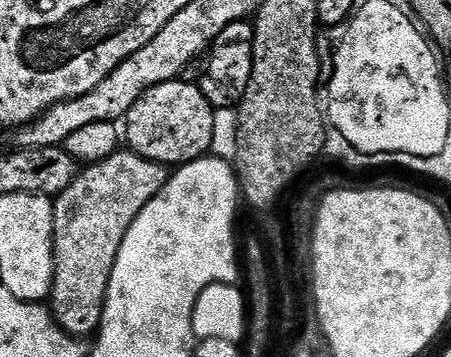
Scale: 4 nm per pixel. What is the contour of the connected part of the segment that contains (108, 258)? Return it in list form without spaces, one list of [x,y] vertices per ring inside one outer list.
[[[118,151],[98,163],[81,168],[70,187],[66,187],[66,191],[55,198],[52,254],[56,270],[52,280],[50,308],[57,323],[72,337],[88,339],[99,330],[110,287],[110,275],[114,271],[122,239],[126,231],[130,231],[134,219],[138,219],[138,215],[146,207],[146,203],[150,203],[150,199],[154,199],[162,191],[169,176],[169,170],[157,161],[151,161],[131,151]]]

